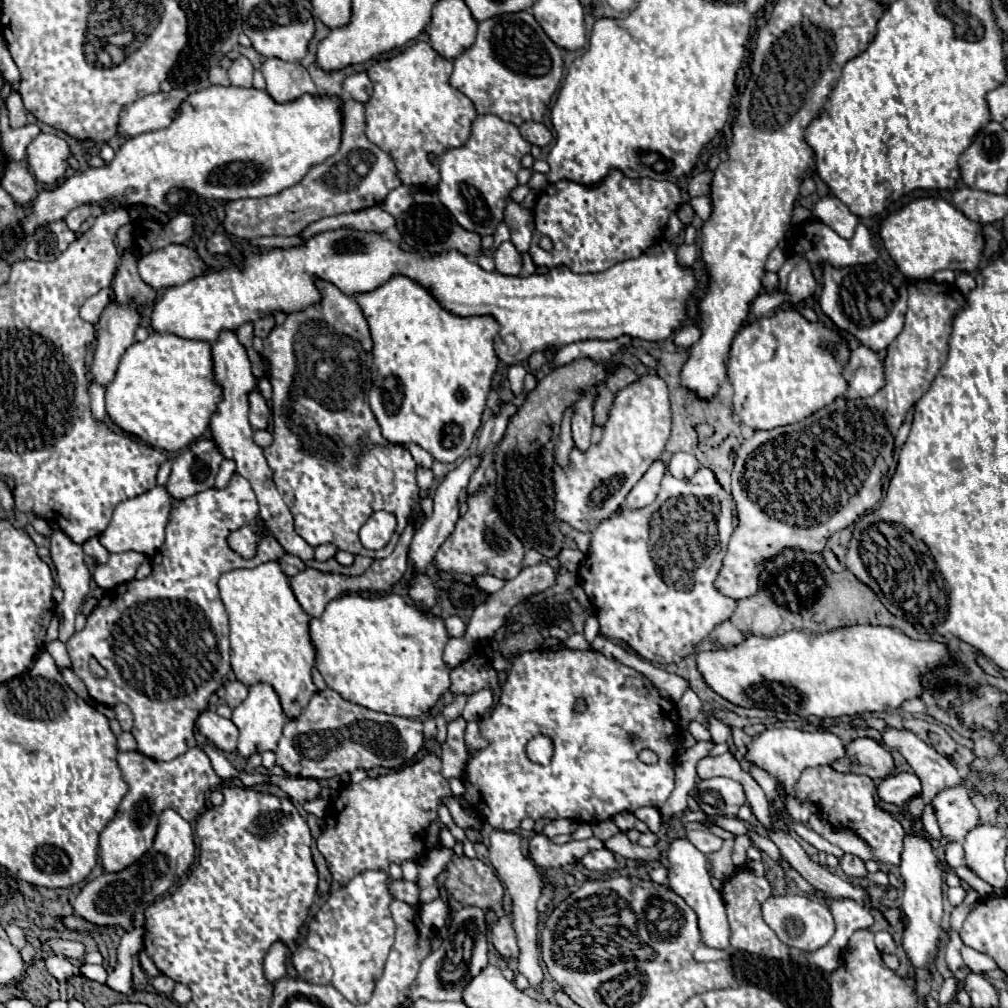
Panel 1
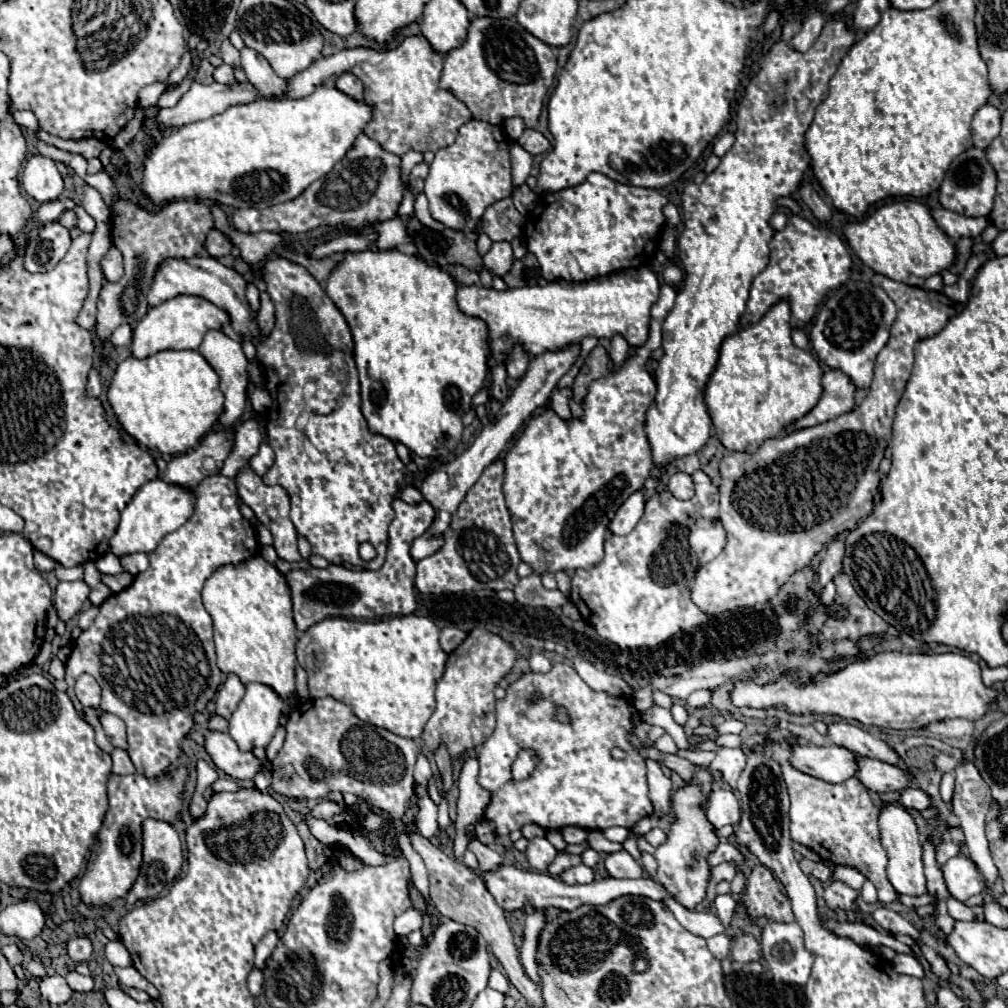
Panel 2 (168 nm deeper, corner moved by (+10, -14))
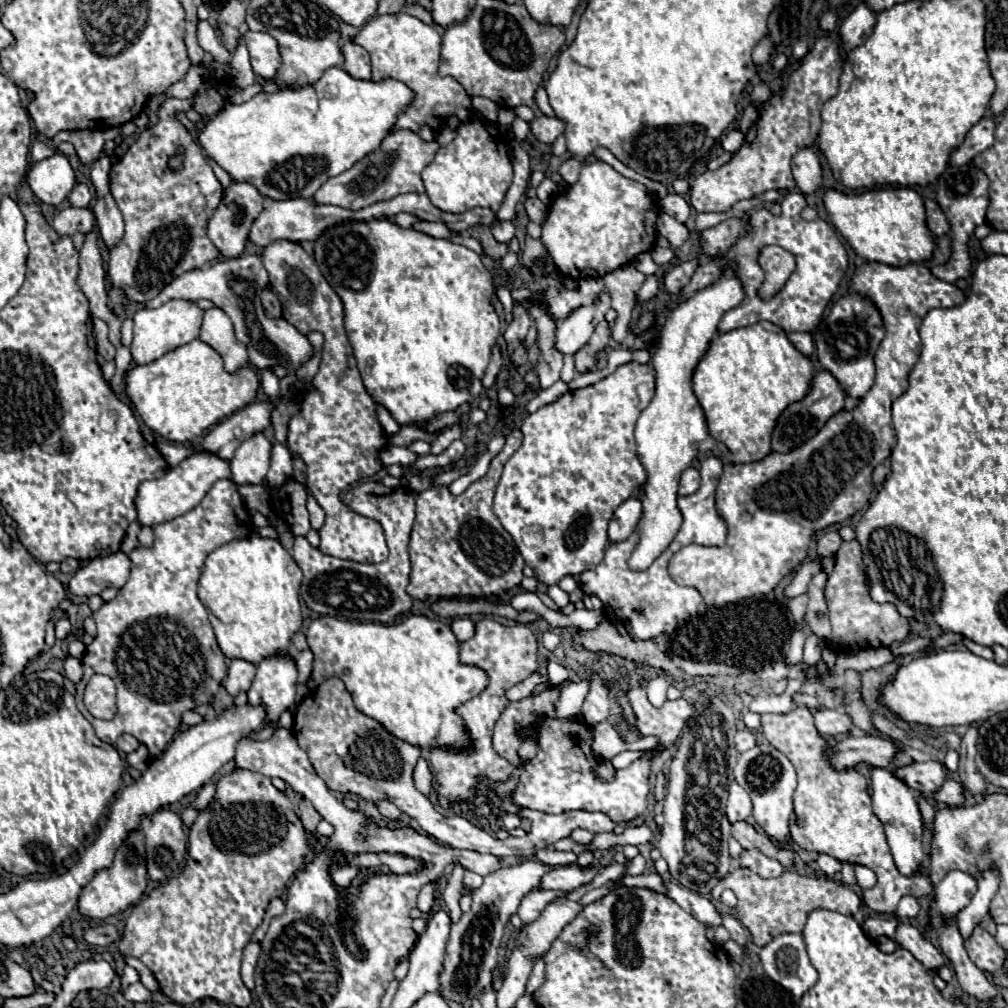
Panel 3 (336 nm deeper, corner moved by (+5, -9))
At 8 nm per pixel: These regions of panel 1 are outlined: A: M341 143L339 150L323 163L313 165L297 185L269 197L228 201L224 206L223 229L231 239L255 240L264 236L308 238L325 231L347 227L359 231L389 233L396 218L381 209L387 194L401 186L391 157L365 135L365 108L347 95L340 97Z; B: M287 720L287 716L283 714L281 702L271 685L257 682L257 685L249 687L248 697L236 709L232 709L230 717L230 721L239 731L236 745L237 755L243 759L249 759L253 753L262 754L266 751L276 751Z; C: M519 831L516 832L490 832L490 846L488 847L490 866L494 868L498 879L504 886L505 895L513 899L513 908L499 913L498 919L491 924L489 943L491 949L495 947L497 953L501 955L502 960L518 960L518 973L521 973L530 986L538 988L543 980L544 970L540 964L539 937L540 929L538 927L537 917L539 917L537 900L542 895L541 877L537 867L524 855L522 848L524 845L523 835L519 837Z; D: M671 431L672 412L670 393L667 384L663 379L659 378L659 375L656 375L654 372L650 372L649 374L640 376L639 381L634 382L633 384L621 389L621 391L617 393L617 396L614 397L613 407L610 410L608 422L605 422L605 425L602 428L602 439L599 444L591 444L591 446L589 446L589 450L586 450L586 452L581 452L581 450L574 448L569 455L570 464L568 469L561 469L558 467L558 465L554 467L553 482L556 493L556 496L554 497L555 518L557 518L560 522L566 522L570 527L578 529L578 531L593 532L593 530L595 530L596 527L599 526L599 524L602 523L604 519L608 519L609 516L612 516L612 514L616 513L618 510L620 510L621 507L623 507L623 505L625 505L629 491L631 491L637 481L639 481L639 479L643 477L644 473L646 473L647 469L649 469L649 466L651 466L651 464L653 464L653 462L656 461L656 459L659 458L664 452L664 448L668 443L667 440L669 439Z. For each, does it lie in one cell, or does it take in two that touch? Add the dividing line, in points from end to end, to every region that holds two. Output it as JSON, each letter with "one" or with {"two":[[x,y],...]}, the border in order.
{"A":{"two":[[380,206],[373,205],[352,212],[324,216],[313,222],[300,236]]},"B":"one","C":{"two":[[510,909],[513,917],[516,944],[519,949],[518,959]]},"D":"one"}

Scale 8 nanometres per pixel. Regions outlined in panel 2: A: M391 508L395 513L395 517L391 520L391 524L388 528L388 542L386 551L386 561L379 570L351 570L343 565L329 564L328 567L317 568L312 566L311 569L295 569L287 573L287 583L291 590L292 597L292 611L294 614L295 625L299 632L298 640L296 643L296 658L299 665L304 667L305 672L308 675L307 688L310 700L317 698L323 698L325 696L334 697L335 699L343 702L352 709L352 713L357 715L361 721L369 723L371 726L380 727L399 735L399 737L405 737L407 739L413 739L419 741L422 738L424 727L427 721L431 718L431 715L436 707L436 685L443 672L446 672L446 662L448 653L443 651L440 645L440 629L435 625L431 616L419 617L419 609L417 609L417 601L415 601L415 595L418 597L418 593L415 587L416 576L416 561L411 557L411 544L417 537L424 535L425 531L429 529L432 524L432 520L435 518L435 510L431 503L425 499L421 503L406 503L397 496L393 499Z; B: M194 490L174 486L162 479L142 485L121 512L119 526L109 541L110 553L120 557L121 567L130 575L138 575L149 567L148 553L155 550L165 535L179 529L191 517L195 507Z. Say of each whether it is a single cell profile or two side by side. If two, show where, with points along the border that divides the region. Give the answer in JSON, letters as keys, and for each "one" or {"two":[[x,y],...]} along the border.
{"A":{"two":[[417,612],[381,617],[379,619],[332,616],[311,624],[299,633]]},"B":{"two":[[147,554],[137,551],[123,554],[120,557]]}}

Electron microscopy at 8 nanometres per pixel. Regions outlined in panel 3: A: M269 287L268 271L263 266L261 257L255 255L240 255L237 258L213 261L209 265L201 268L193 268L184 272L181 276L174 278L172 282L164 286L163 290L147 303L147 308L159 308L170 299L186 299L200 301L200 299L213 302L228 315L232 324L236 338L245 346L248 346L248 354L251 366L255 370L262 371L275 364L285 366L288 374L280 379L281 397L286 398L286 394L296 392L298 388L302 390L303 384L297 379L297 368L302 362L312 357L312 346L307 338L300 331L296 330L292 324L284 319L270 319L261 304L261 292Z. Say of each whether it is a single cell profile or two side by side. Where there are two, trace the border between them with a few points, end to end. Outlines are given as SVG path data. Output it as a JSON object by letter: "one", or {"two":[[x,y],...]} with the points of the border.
{"A":"one"}

